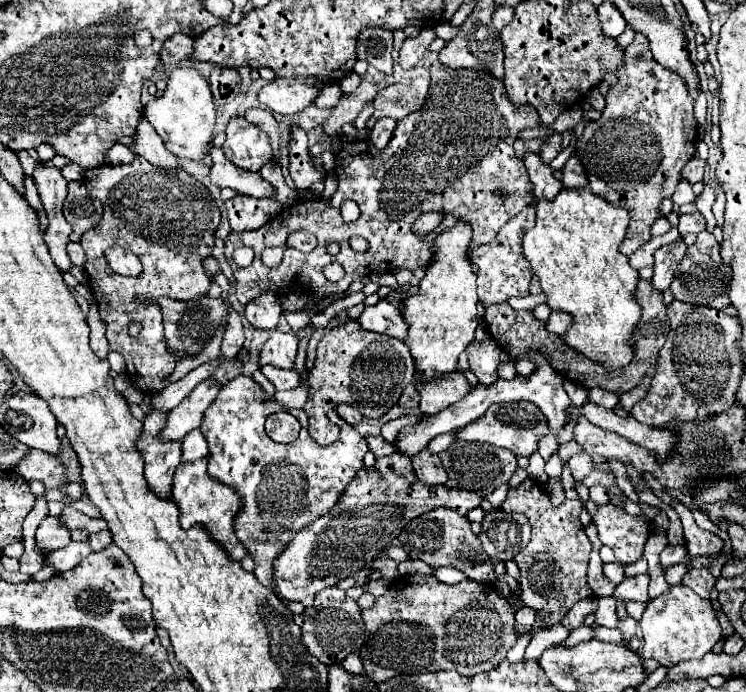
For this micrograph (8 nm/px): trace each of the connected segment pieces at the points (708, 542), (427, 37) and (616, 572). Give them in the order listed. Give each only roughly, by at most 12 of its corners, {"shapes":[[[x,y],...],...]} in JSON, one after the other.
{"shapes":[[[674,501],[689,556],[711,558],[723,540],[695,524],[687,506]],[[431,28],[407,38],[399,50],[399,64],[409,70],[435,38]],[[603,564],[603,572],[611,582],[625,580],[623,566]]]}

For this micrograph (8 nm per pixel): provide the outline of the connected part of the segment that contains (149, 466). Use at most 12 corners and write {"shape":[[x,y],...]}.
{"shape":[[167,412],[143,418],[137,450],[147,486],[171,498],[181,444],[157,440]]}

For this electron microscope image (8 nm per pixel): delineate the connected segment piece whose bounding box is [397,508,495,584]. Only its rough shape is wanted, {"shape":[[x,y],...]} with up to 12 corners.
{"shape":[[437,508],[397,536],[413,560],[493,584],[465,516]]}

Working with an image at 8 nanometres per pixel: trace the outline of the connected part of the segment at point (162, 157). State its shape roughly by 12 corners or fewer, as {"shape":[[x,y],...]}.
{"shape":[[145,118],[137,124],[129,148],[153,164],[177,168]]}

